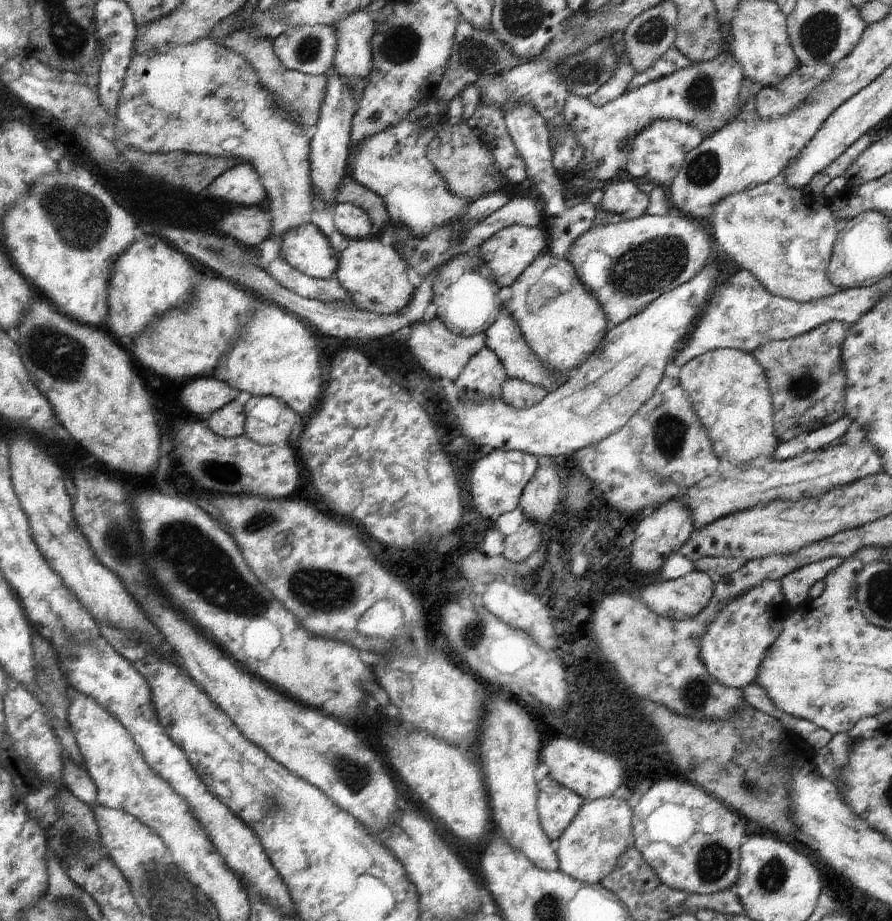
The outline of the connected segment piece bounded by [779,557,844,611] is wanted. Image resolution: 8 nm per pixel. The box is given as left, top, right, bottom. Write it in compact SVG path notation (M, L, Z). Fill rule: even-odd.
M831 557L824 561L811 563L785 575L779 580L785 602L789 609L796 610L809 597L809 590L831 571L839 568L844 562L841 557Z

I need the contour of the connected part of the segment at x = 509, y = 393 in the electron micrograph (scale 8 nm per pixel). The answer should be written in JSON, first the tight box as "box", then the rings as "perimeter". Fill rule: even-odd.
{"box":[501,377,549,409],"perimeter":[[[508,377],[502,384],[501,398],[514,409],[524,409],[540,403],[549,393],[544,387]]]}

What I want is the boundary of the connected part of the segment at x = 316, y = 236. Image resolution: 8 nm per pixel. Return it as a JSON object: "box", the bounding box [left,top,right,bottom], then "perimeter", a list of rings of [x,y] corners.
{"box":[280,223,340,280],"perimeter":[[[311,223],[283,235],[280,257],[301,274],[329,280],[338,271],[340,252]]]}

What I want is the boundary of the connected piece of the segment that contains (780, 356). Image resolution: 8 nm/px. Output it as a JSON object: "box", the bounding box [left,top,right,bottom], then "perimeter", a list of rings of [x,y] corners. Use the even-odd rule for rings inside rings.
{"box":[751,321,850,442],"perimeter":[[[831,321],[792,339],[773,341],[751,354],[762,366],[769,381],[770,395],[774,406],[775,436],[784,442],[803,433],[810,433],[829,426],[845,416],[846,378],[841,360],[841,345],[850,331],[850,325]]]}

